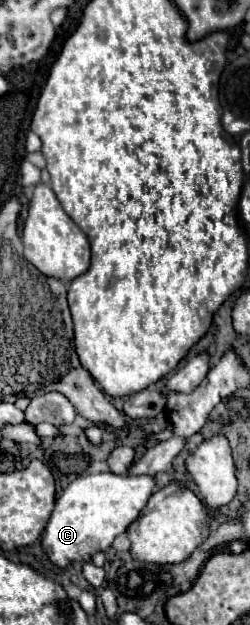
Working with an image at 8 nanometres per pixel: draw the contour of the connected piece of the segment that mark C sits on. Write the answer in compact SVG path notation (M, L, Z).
M111 472L85 474L75 478L61 496L55 500L55 508L47 518L41 548L45 556L59 568L71 562L87 562L93 554L105 552L117 534L139 516L153 492L153 476L117 476Z

